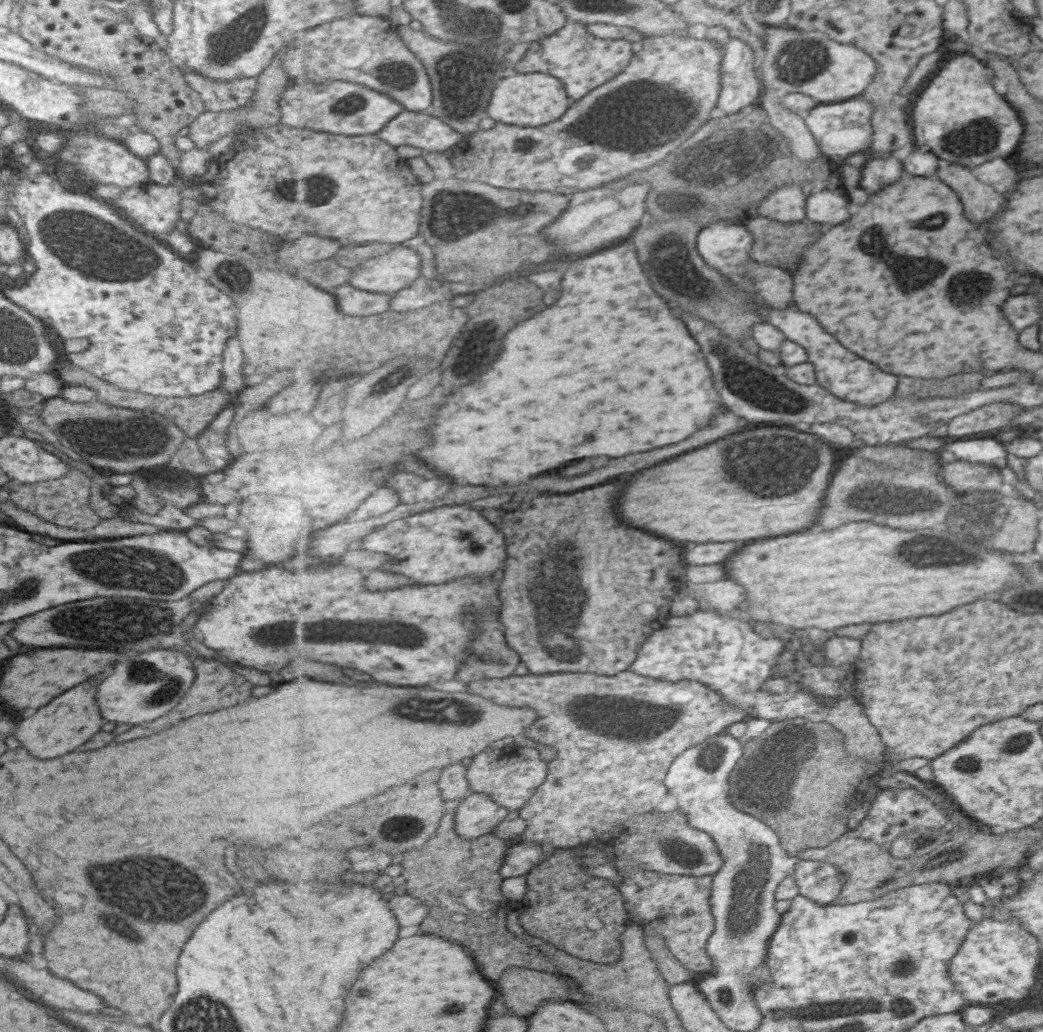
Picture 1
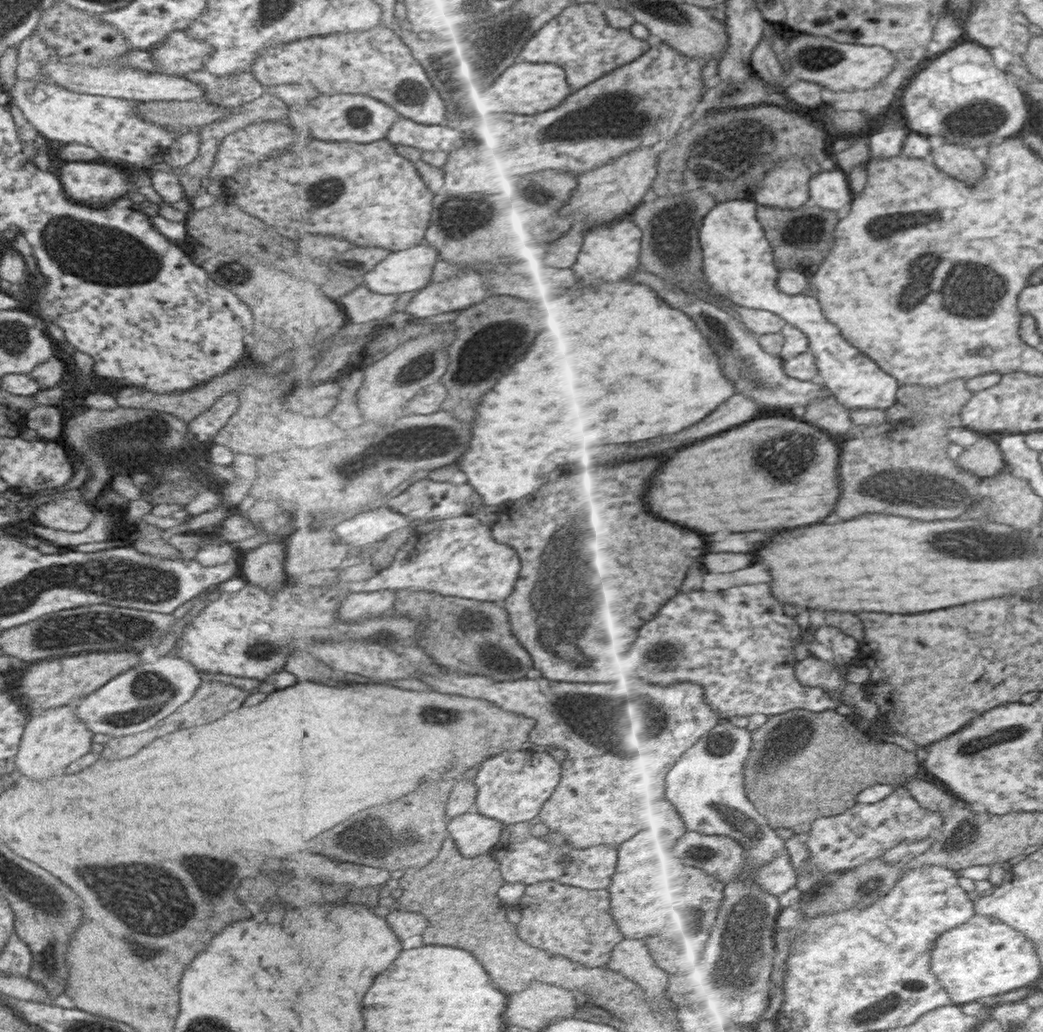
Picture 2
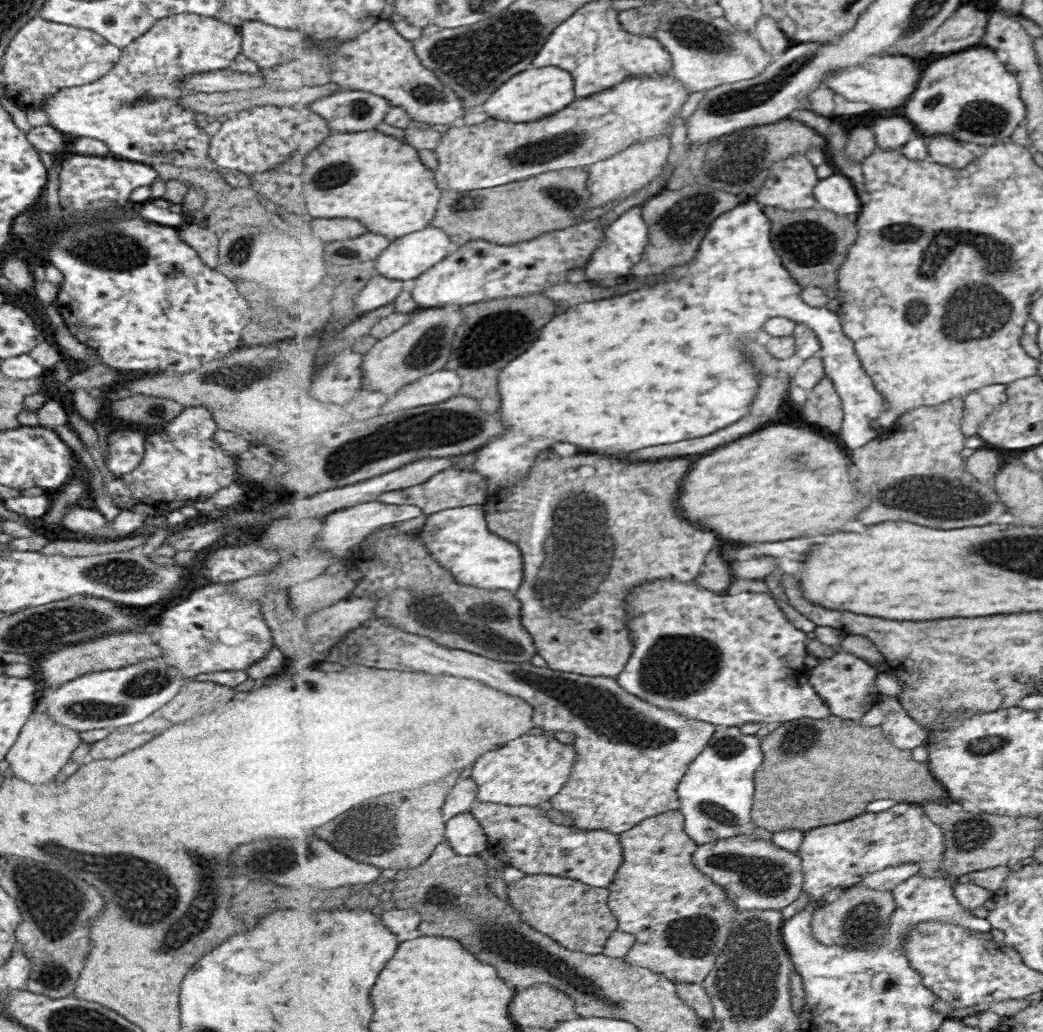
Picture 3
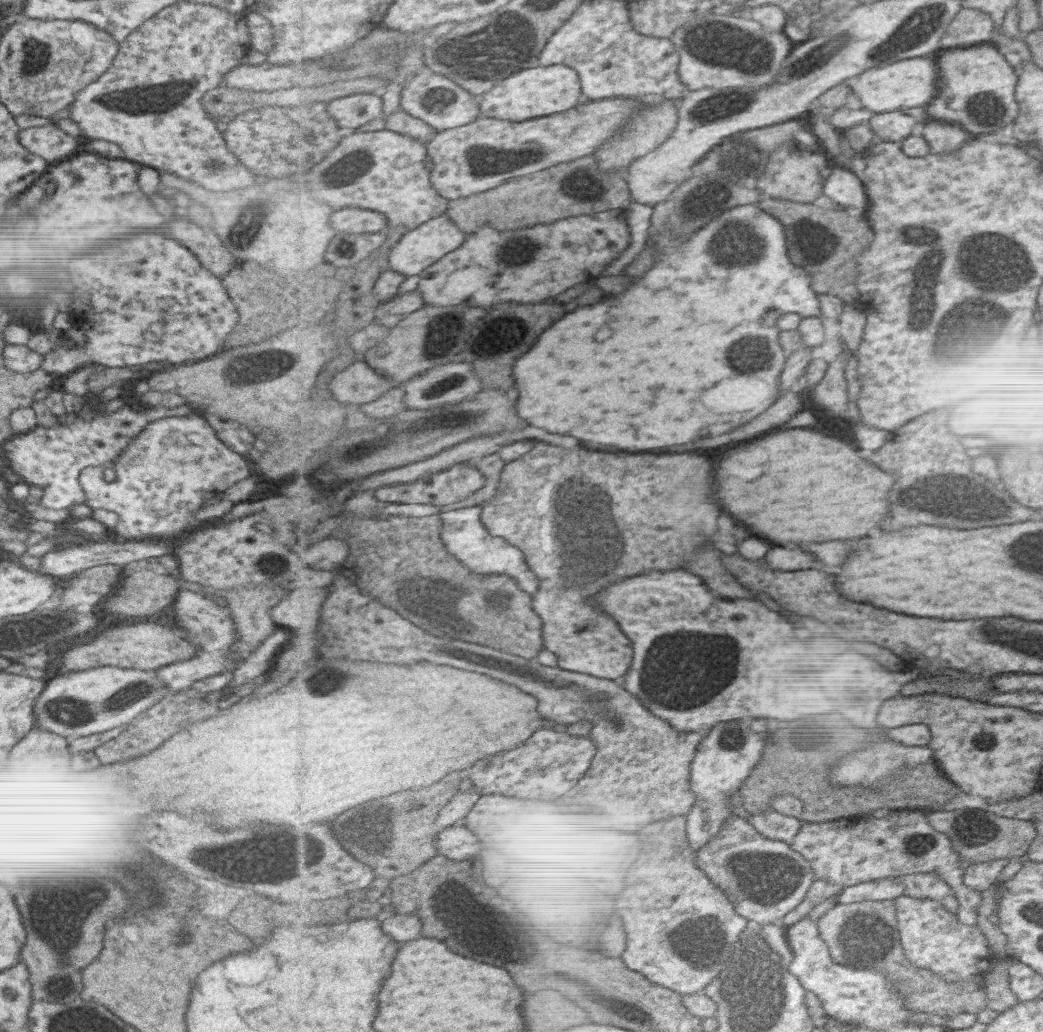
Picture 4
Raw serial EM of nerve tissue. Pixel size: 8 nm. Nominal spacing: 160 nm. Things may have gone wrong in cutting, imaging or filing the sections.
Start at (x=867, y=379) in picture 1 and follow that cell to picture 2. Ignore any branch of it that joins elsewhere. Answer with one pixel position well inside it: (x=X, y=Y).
(x=740, y=267)

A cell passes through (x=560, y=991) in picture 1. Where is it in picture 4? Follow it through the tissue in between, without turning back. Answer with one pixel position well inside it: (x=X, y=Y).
(x=549, y=1013)

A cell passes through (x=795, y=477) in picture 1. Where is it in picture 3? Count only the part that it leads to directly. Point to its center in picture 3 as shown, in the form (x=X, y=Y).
(x=782, y=483)

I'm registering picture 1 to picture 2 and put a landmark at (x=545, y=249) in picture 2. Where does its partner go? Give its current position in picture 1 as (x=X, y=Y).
(x=549, y=257)

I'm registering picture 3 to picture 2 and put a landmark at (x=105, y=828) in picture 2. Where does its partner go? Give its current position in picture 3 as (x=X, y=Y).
(x=103, y=820)

